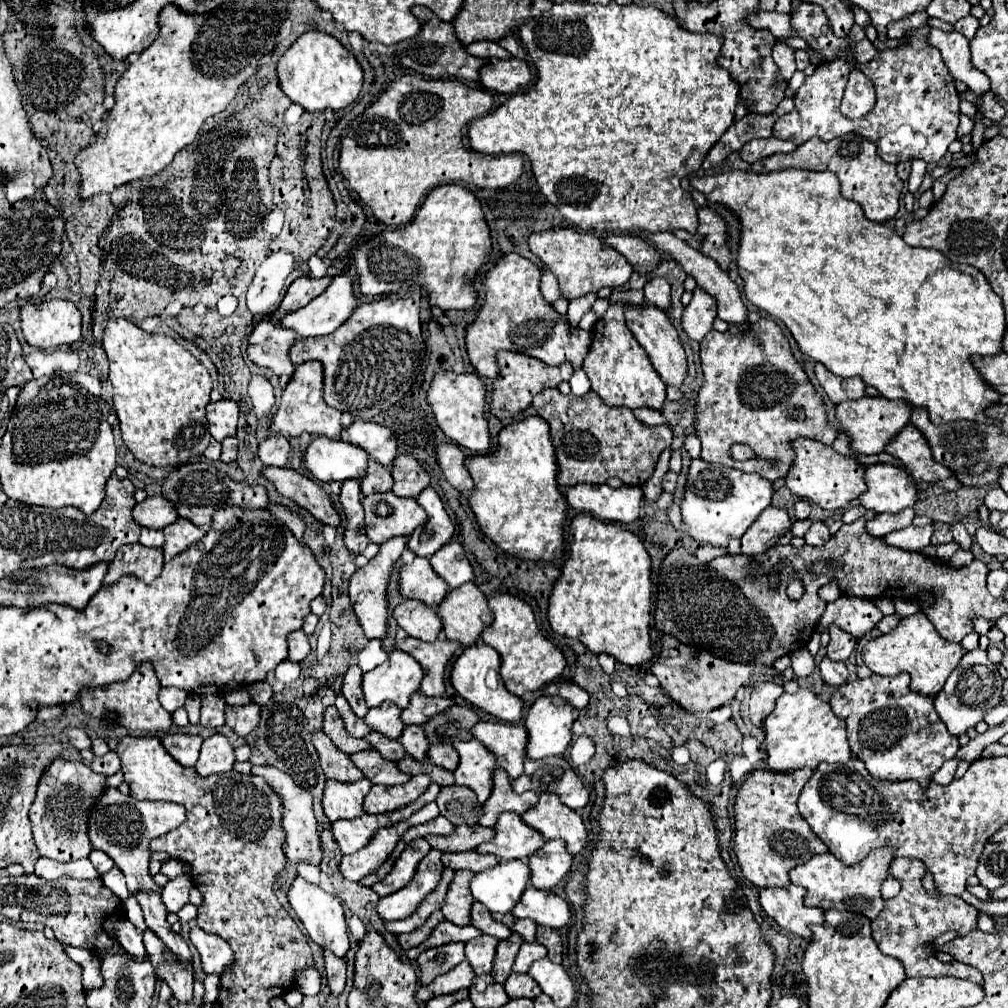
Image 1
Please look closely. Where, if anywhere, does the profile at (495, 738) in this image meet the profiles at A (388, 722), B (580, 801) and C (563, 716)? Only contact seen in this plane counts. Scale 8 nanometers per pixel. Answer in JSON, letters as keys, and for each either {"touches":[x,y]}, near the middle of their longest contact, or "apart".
{"A":"apart","B":{"touches":[522,770]},"C":{"touches":[526,738]}}

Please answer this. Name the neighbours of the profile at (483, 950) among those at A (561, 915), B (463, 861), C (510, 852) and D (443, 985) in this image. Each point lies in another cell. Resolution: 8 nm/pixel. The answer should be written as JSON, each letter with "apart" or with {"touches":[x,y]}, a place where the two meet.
{"A":"apart","B":"apart","C":"apart","D":{"touches":[470,967]}}

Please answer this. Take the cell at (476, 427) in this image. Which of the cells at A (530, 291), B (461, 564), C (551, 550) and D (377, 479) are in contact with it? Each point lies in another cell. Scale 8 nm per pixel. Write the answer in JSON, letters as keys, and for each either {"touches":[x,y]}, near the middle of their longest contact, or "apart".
{"A":{"touches":[476,373]},"B":"apart","C":{"touches":[478,453]},"D":"apart"}

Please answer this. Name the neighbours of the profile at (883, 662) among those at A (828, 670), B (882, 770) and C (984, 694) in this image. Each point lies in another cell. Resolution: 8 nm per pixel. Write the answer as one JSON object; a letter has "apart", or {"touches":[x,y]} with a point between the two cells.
{"A":"apart","B":{"touches":[909,682]},"C":{"touches":[949,674]}}

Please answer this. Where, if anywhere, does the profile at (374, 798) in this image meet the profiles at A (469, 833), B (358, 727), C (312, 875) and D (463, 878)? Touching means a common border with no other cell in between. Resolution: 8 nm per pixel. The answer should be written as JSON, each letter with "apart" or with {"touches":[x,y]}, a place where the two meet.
{"A":"apart","B":"apart","C":"apart","D":"apart"}

